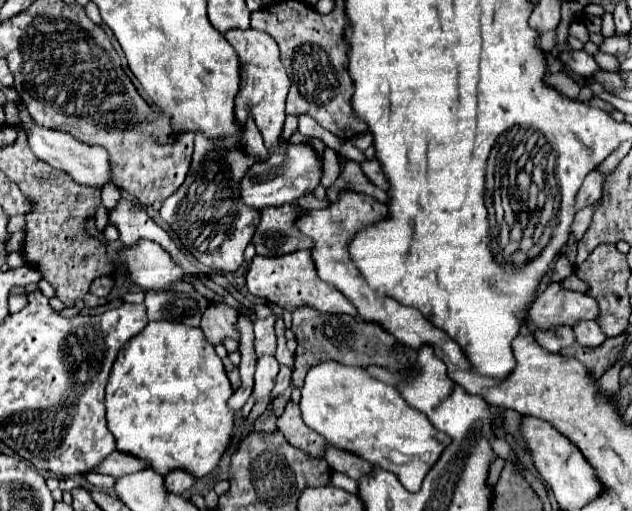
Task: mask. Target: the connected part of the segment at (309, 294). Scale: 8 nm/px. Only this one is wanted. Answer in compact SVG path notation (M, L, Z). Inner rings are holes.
M298 250L292 254L270 256L270 258L254 256L250 272L246 274L246 288L250 294L264 298L268 302L274 302L286 310L292 310L294 306L300 306L300 304L308 304L308 306L316 308L318 312L356 316L354 304L334 286L330 286L318 278L314 262L310 258L310 250Z

